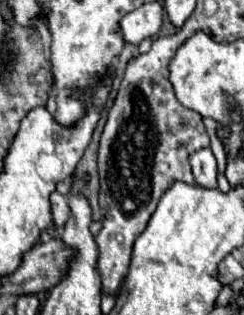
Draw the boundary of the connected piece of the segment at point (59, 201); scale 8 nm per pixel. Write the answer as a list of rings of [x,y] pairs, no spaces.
[[[57,191],[51,193],[51,213],[53,213],[53,223],[57,227],[63,227],[67,217],[69,217],[69,213],[71,213],[67,199],[61,193],[57,193]]]

